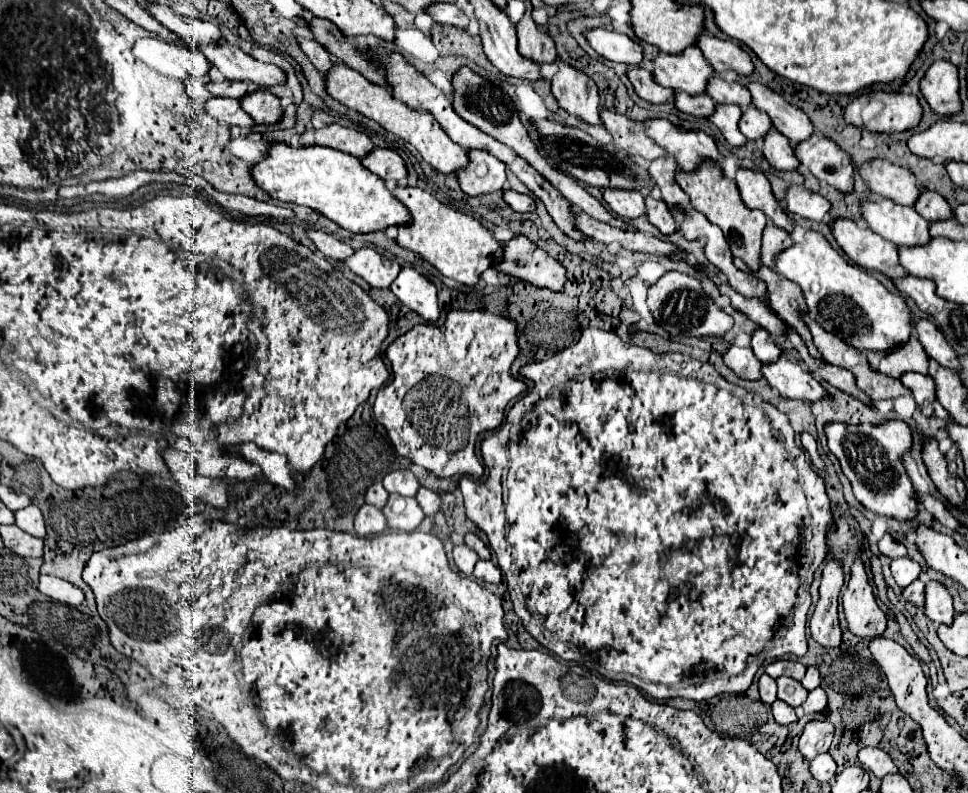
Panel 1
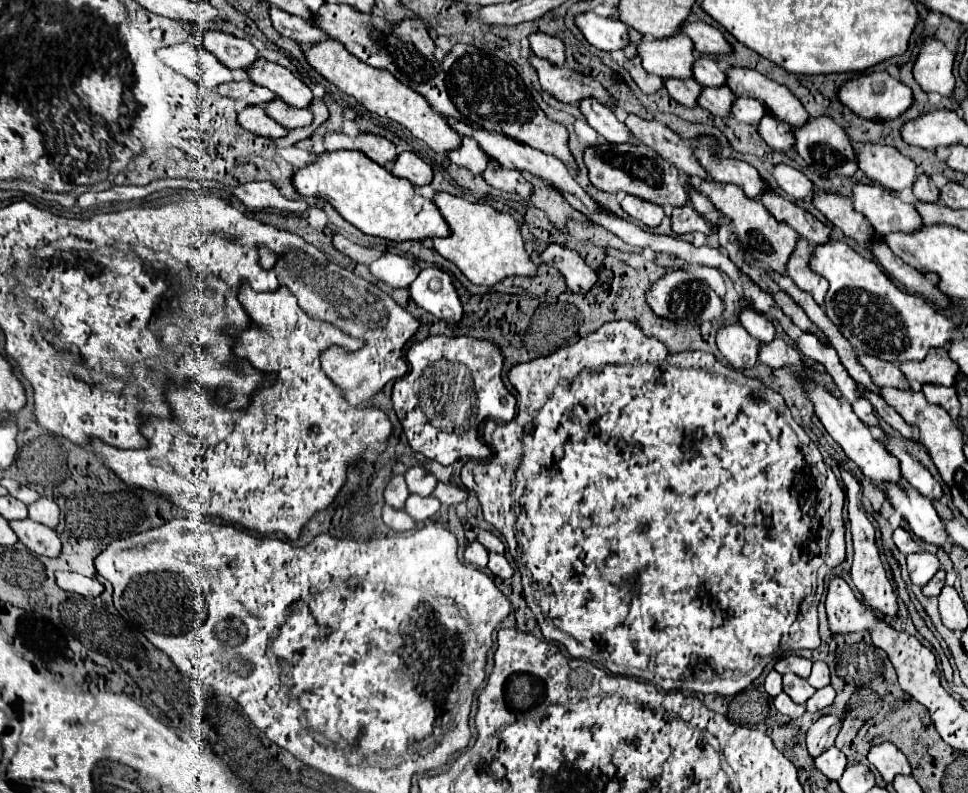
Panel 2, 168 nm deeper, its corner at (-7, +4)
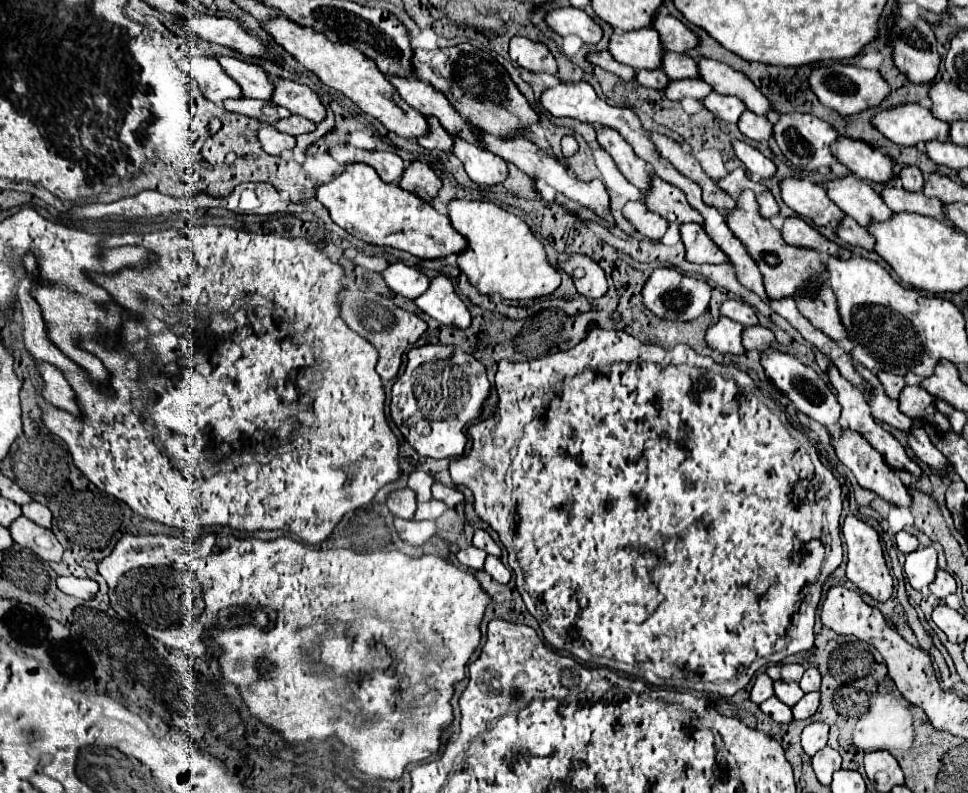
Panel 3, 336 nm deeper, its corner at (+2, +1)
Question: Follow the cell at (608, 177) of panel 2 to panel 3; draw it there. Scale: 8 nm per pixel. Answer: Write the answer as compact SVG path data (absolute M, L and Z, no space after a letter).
M656 174L650 180L650 188L646 194L642 194L642 202L648 210L660 214L668 222L698 222L702 224L702 216L686 202L686 196L680 188L660 180Z

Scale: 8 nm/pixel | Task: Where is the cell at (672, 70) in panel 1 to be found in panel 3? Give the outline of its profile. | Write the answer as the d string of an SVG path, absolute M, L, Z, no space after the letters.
M642 28L634 32L614 30L608 46L610 54L634 70L658 70L662 68L664 46L654 28Z

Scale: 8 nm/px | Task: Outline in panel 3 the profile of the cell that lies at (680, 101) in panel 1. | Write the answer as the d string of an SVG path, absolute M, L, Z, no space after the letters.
M638 70L636 72L636 82L646 86L646 88L654 88L658 92L664 92L670 84L670 78L666 76L664 70L654 70L654 72L648 72L648 70Z

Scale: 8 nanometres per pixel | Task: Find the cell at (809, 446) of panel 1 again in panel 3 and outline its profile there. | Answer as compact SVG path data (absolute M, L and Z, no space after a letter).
M848 514L842 526L842 534L846 538L846 546L848 546L848 564L846 564L846 578L850 582L854 582L858 586L858 590L866 592L868 596L872 596L878 602L886 602L892 596L892 576L886 568L886 560L880 548L880 540L878 540L878 532L868 526L866 522L862 522L860 518L856 518L854 514Z

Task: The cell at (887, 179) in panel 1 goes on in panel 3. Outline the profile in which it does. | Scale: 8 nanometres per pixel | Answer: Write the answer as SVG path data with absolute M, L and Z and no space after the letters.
M838 138L834 144L834 154L844 166L848 166L848 170L854 176L862 180L870 180L878 184L888 184L894 180L892 158L878 152L876 148L870 148L862 140Z

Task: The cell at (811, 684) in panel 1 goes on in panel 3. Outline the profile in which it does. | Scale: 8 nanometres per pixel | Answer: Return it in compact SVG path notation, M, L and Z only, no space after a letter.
M808 668L808 670L804 672L802 680L800 680L800 688L802 688L804 692L820 690L820 680L822 680L822 676L820 676L818 668Z

